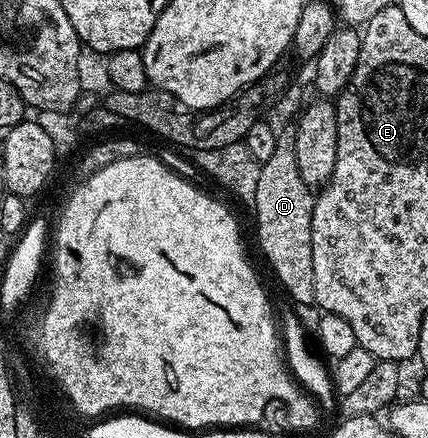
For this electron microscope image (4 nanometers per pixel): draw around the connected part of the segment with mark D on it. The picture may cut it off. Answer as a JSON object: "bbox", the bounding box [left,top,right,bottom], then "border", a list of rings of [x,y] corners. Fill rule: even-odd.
{"bbox":[251,131,315,304],"border":[[[282,131],[275,142],[271,158],[263,162],[251,205],[257,219],[257,244],[273,267],[279,283],[297,304],[313,304],[315,298],[315,270],[311,258],[311,218],[313,217],[314,189],[303,182],[299,174],[299,158],[295,158],[293,132]]]}

